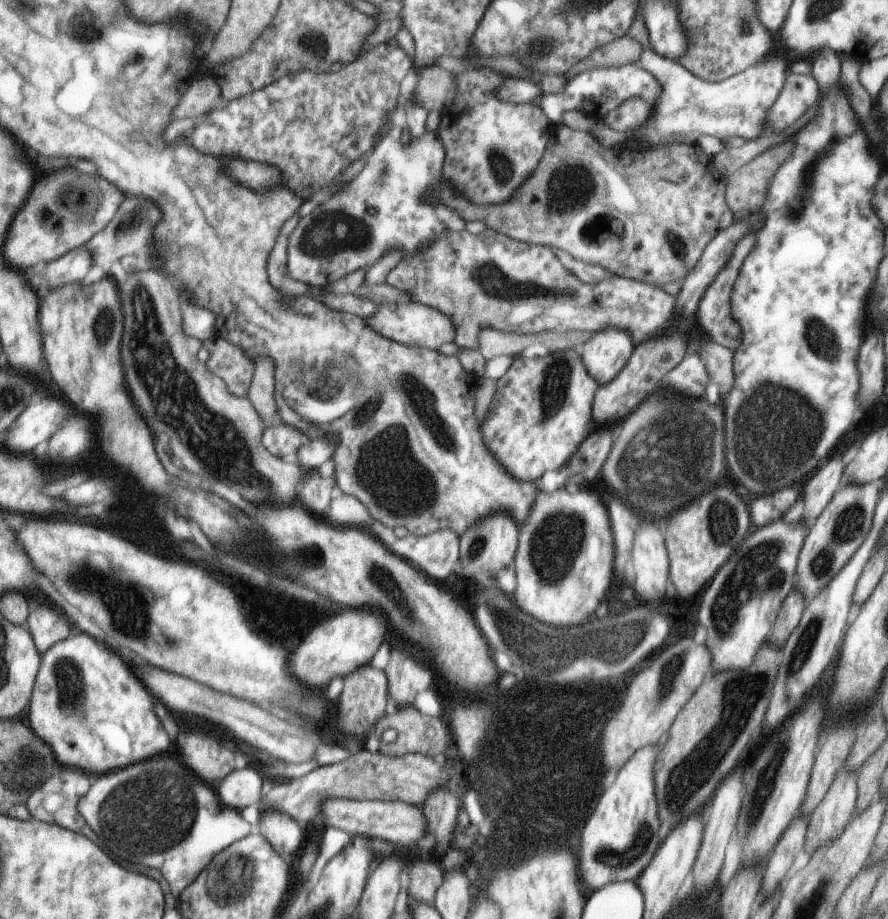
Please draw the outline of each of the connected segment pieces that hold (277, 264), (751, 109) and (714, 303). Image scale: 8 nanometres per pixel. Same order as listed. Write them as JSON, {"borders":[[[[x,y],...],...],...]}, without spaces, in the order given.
{"borders":[[[[299,211],[298,215],[293,216],[282,228],[280,238],[276,244],[276,248],[272,251],[269,263],[269,273],[271,276],[272,284],[284,292],[286,298],[294,298],[298,294],[298,286],[302,290],[302,281],[296,280],[292,276],[289,269],[290,260],[290,238],[294,234],[298,224],[303,219],[302,212]]],[[[640,19],[633,22],[628,35],[640,42],[642,56],[638,64],[642,69],[650,71],[662,85],[662,94],[654,100],[654,112],[652,118],[628,132],[628,138],[632,140],[663,140],[674,135],[686,136],[686,134],[708,134],[714,138],[723,139],[727,136],[738,136],[746,141],[756,140],[764,135],[766,124],[766,112],[780,96],[788,73],[786,58],[780,53],[772,52],[766,62],[758,62],[758,66],[752,66],[744,72],[733,75],[716,82],[704,82],[690,74],[686,68],[676,66],[676,63],[659,55],[650,46],[649,30],[646,30],[645,22]]],[[[755,234],[744,236],[744,238],[736,244],[732,258],[728,260],[724,268],[716,275],[712,284],[704,290],[702,300],[700,300],[700,304],[698,304],[698,310],[696,310],[695,325],[699,329],[700,326],[702,326],[718,344],[722,344],[722,346],[726,346],[726,348],[730,348],[730,350],[736,350],[738,344],[740,344],[740,326],[738,326],[738,324],[732,320],[732,316],[730,316],[730,312],[733,312],[733,310],[730,310],[730,306],[732,306],[730,298],[732,298],[736,282],[742,275],[742,269],[749,258],[749,254],[756,248],[757,239]]]]}

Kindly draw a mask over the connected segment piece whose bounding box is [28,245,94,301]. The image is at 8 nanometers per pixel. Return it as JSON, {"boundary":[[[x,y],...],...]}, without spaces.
{"boundary":[[[83,245],[81,249],[74,250],[60,257],[57,261],[46,266],[46,270],[40,274],[28,272],[29,280],[32,280],[32,288],[41,301],[48,296],[50,290],[56,290],[65,284],[74,284],[82,282],[94,266],[94,254]]]}

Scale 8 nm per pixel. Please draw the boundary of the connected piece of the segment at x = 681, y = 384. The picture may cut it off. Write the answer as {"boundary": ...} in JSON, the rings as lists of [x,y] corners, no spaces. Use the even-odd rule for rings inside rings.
{"boundary":[[[688,348],[684,360],[666,374],[666,386],[694,396],[702,396],[706,384],[708,384],[706,366],[702,364],[694,348]]]}

